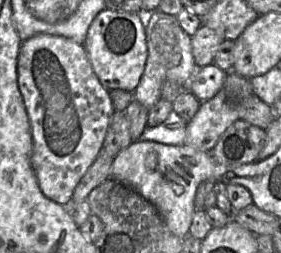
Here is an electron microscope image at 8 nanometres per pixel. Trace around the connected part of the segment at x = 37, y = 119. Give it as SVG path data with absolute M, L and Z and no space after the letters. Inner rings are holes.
M49 34L22 42L17 76L31 125L31 165L38 185L47 198L64 206L102 150L115 112L109 90L94 73L84 45Z

